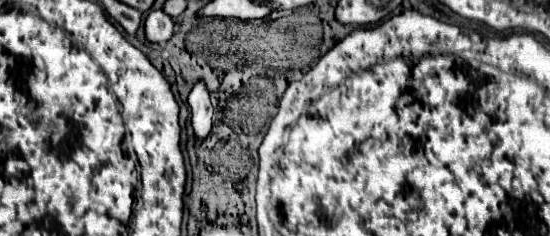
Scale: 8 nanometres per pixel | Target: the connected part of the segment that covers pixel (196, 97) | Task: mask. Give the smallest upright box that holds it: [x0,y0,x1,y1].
[188,82,212,142]

